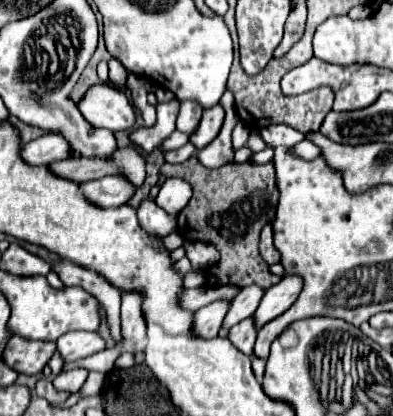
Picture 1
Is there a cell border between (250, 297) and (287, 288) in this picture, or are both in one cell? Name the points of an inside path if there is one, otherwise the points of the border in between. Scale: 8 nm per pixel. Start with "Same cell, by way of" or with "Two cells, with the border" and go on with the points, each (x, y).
Two cells, with the border (252, 316), (257, 311), (258, 305), (261, 303), (262, 295), (264, 294), (265, 290)

